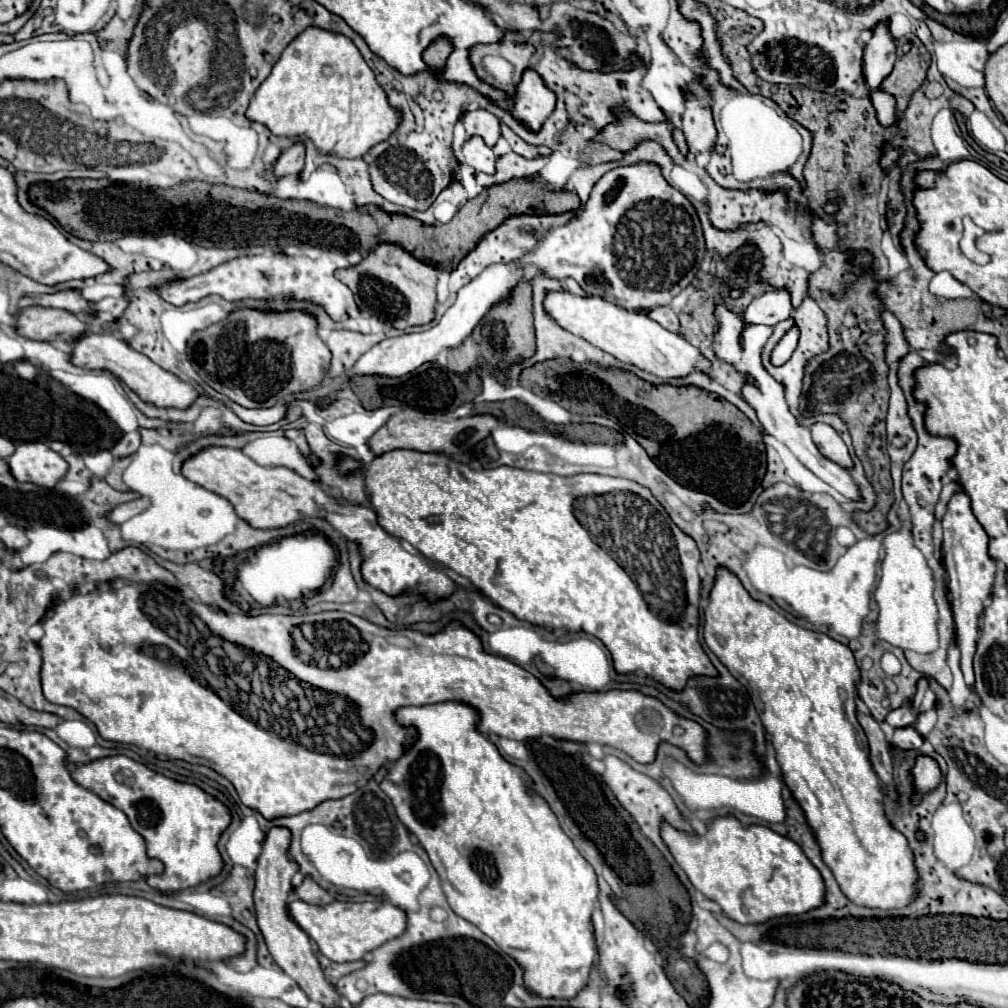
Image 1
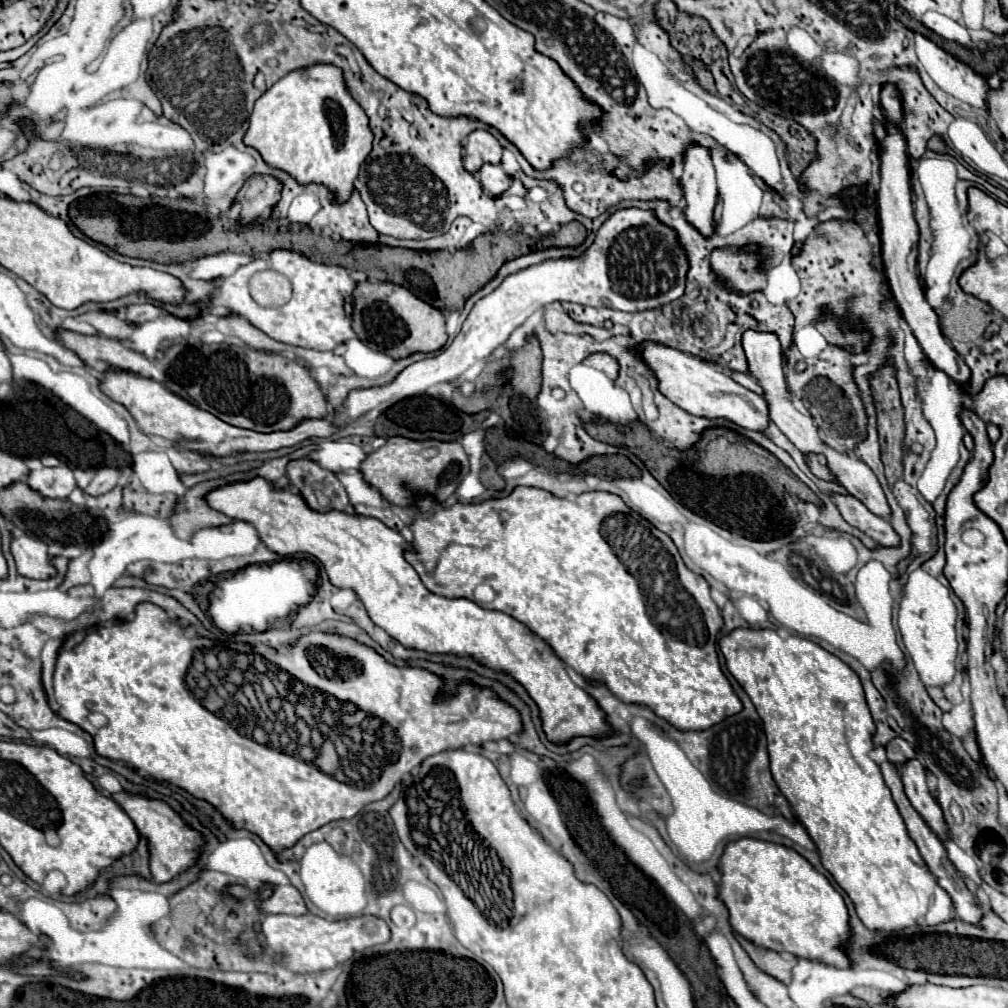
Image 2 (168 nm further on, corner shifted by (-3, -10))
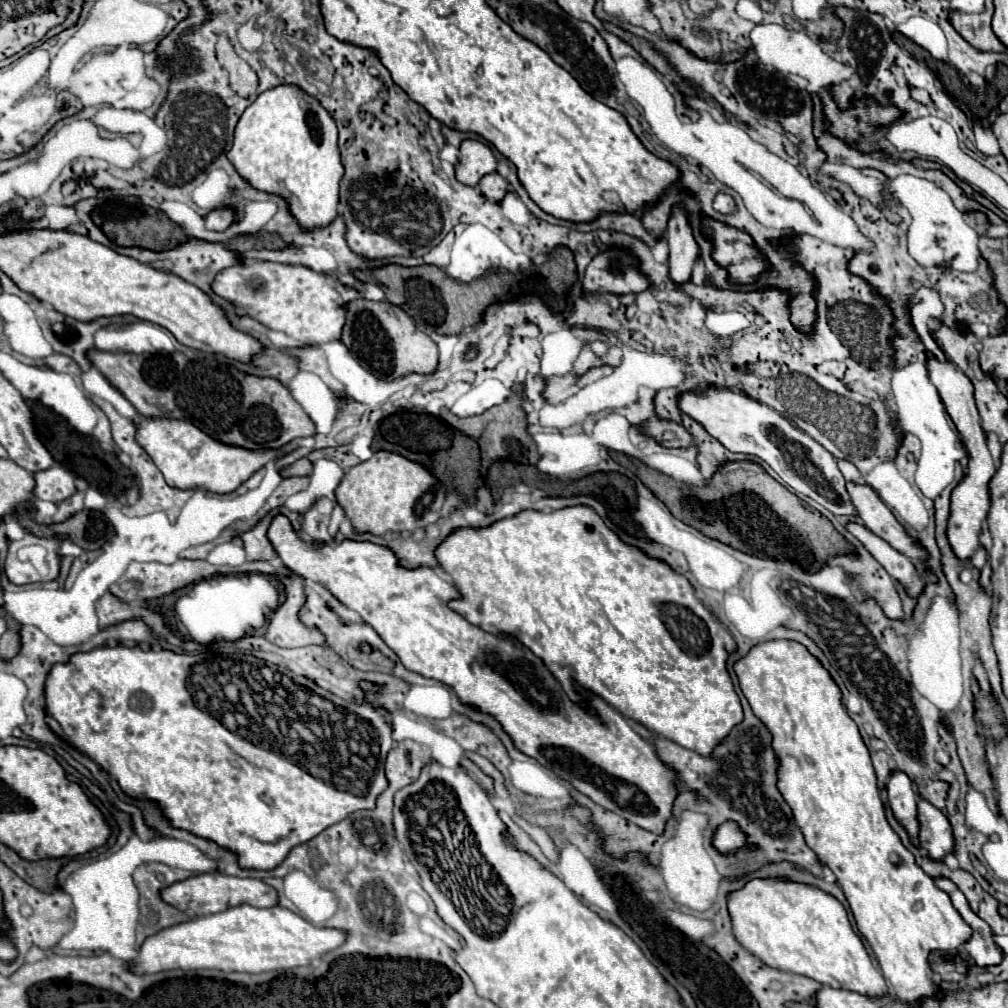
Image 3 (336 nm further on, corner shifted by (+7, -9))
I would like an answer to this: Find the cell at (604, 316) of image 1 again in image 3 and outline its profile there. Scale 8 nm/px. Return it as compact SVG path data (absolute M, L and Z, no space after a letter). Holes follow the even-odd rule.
M716 386L712 388L712 392L708 392L708 388L704 388L704 392L680 392L678 408L682 414L702 424L706 432L720 440L720 444L724 444L728 450L762 458L766 464L772 466L772 470L778 472L782 484L792 492L810 496L832 514L856 514L844 488L846 480L840 474L834 456L808 434L792 428L792 424L776 410L762 406L756 400L740 394L738 390L726 386Z

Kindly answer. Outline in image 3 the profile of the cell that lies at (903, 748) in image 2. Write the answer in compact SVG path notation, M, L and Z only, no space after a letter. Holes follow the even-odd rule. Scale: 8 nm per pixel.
M894 770L886 784L888 800L894 810L894 816L908 830L910 840L918 846L918 820L916 820L916 800L918 792L914 790L912 780L902 770Z

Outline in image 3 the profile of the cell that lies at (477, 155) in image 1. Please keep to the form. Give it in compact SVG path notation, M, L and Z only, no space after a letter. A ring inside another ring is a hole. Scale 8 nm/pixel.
M492 172L492 174L480 178L478 188L480 188L480 192L482 192L488 200L500 202L500 200L504 198L504 194L508 192L508 182L506 182L498 172Z

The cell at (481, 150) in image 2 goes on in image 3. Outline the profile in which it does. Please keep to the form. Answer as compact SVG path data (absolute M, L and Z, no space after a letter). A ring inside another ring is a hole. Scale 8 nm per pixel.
M466 138L460 144L460 158L456 164L456 178L466 186L476 186L484 174L496 170L496 158L492 150L480 140Z

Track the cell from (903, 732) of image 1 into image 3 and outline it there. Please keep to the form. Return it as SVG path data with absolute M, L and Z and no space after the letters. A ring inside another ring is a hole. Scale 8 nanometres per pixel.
M918 798L918 816L920 816L920 846L934 860L942 860L948 852L952 852L954 846L948 818L924 798Z

